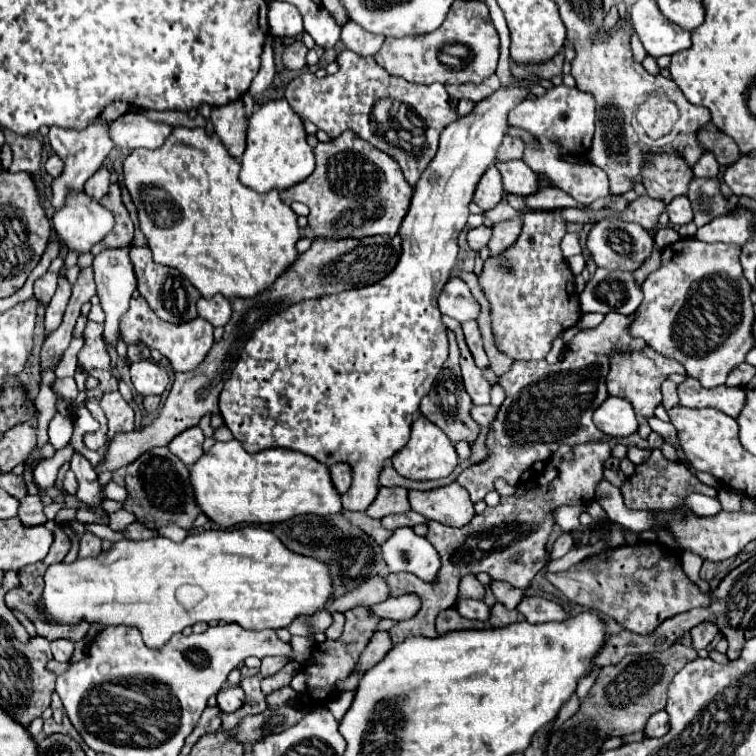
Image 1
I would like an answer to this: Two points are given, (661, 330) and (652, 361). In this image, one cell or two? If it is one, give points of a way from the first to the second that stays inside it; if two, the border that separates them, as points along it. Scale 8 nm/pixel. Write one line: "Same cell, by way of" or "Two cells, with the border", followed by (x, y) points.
Two cells, with the border (647, 345), (658, 352), (658, 354), (680, 362), (686, 369), (685, 374)

